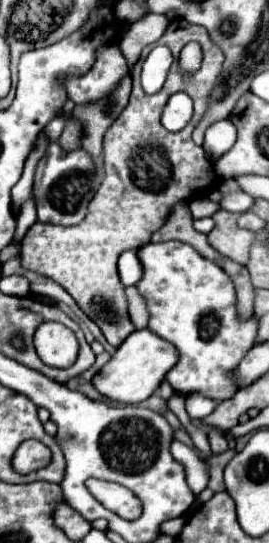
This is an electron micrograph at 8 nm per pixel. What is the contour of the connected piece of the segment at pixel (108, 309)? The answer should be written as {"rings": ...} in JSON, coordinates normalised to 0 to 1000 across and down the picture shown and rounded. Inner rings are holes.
{"rings":[[[639,37],[595,81],[625,85],[639,103],[662,107],[677,85],[714,74],[736,77],[758,96],[751,125],[714,140],[714,147],[684,147],[647,118],[602,166],[580,173],[543,173],[520,158],[520,122],[565,85],[543,85],[520,110],[483,125],[498,151],[491,184],[387,247],[394,324],[327,379],[320,401],[283,416],[126,413],[82,442],[82,490],[186,508],[238,527],[305,575],[372,600],[379,615],[416,637],[446,637],[498,608],[468,575],[461,527],[439,516],[439,471],[468,460],[506,460],[550,449],[558,435],[610,413],[632,383],[654,372],[691,372],[729,354],[803,335],[788,331],[788,298],[773,298],[758,291],[758,276],[714,262],[714,239],[766,203],[766,180],[796,158],[796,147],[810,144],[810,133],[825,129],[833,103],[810,85],[788,85],[766,52],[736,52],[691,37]],[[662,166],[691,166],[691,173],[721,184],[721,217],[684,239],[625,243],[595,228],[595,210],[625,180]]]}

